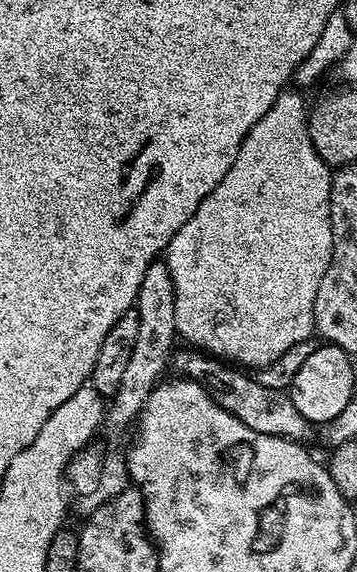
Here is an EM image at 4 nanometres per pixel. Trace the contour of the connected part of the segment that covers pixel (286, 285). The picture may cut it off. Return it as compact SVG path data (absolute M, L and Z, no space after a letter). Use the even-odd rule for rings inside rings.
M285 88L274 100L274 104L270 104L270 112L266 112L266 116L262 116L262 120L258 120L258 124L254 124L254 128L250 128L250 132L242 140L242 144L238 148L238 156L234 156L234 164L230 164L230 172L226 172L226 176L222 176L222 180L218 184L218 188L214 188L214 192L210 192L210 196L206 196L206 200L202 200L202 204L198 204L198 208L194 212L194 216L190 216L190 220L186 220L186 224L182 224L182 228L178 228L178 232L170 240L166 251L166 261L170 268L170 276L174 280L174 324L176 325L176 333L181 339L185 338L185 343L191 344L193 347L199 348L201 351L207 352L209 355L217 356L222 360L229 360L231 363L239 364L244 368L259 368L270 364L274 360L278 360L278 356L282 356L282 352L286 352L289 348L294 348L294 344L299 342L307 342L314 334L314 296L318 296L318 284L322 284L322 276L326 276L326 268L332 259L332 225L330 224L330 188L332 187L333 171L324 163L322 156L318 154L314 148L314 144L308 135L308 110L306 102L304 106L304 98L300 94L301 91L296 88Z

